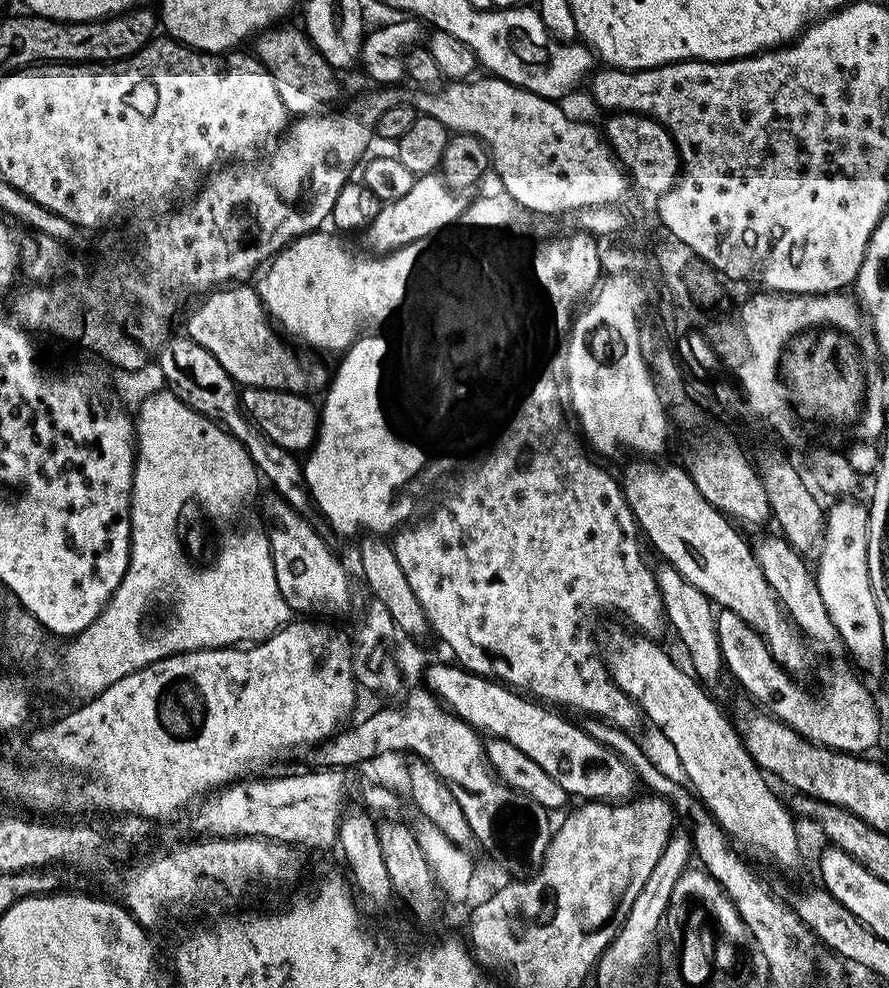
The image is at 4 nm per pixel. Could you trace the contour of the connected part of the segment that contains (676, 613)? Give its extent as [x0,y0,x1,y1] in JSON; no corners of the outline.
[655,563,726,686]

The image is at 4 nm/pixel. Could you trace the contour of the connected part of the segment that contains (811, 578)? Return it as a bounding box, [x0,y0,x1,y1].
[751,535,844,652]

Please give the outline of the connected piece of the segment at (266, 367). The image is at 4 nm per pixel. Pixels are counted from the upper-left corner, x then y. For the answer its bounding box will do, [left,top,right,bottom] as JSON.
[186,286,315,394]

